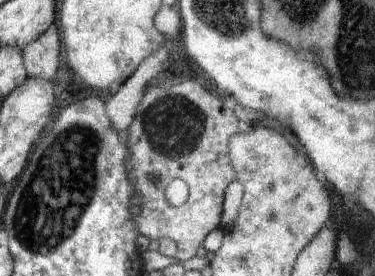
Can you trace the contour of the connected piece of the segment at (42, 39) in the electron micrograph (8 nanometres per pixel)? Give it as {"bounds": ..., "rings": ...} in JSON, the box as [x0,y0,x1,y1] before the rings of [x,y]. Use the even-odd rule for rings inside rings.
{"bounds":[22,24,60,80],"rings":[[[51,24],[36,40],[22,48],[23,62],[28,77],[42,77],[54,80],[60,64],[60,27]]]}

